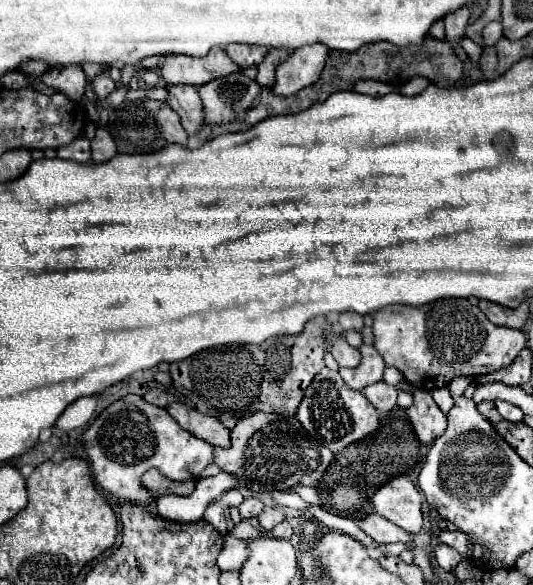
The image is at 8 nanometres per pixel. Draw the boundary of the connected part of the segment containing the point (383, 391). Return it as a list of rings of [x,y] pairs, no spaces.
[[[379,381],[379,383],[373,383],[373,385],[365,387],[363,393],[379,413],[387,413],[387,411],[391,411],[395,407],[397,389],[393,385],[389,385],[389,383],[385,383],[385,381]]]

